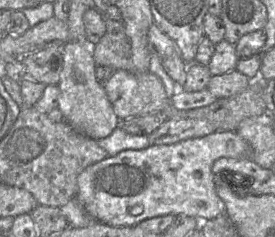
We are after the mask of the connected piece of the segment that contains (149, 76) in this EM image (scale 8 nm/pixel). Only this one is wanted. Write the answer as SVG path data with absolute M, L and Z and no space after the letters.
M115 70L105 82L104 89L120 120L162 111L170 100L161 79L150 71Z

